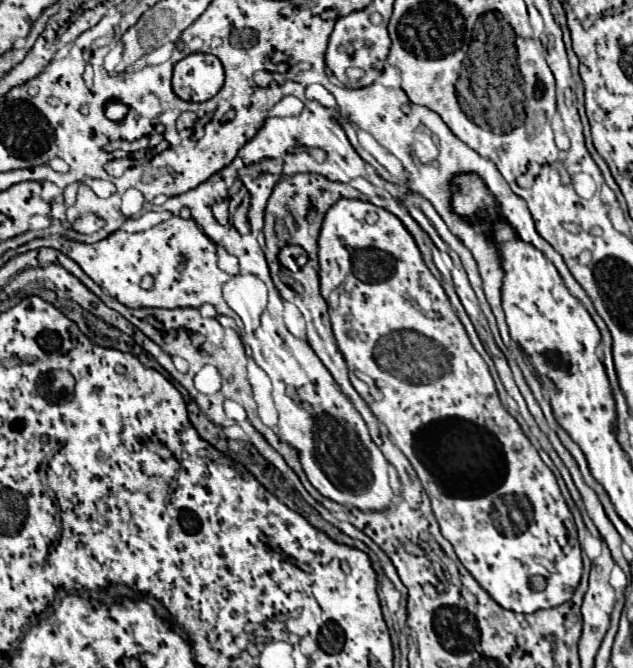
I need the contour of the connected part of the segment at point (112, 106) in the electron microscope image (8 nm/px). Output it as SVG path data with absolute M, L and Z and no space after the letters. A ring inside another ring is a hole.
M113 99L113 101L109 101L105 105L105 117L111 119L111 121L123 121L127 111L129 111L129 107L123 101L119 101L119 99Z

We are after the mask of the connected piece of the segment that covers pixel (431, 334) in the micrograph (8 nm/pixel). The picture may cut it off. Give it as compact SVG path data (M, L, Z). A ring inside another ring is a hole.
M339 199L327 211L325 221L323 221L323 227L321 227L321 235L319 235L319 277L321 277L321 293L323 293L323 299L329 303L329 315L331 315L333 333L335 333L337 345L339 345L339 349L341 349L345 361L347 361L351 383L353 383L355 391L363 397L363 401L371 407L373 415L387 427L391 441L411 461L417 477L421 479L421 483L423 483L423 487L425 487L425 491L427 491L427 495L431 499L433 513L435 513L435 517L439 521L441 533L443 533L445 539L451 541L451 545L453 545L459 561L467 567L467 571L479 581L479 585L501 607L511 609L515 613L533 613L537 609L549 609L549 607L557 607L557 605L569 601L573 597L573 591L577 589L577 585L579 585L581 579L581 548L580 544L577 543L577 529L575 529L573 515L571 515L571 511L569 511L569 507L567 507L567 503L565 503L565 499L563 499L563 495L559 491L559 485L557 485L555 475L541 461L541 457L535 451L535 447L523 435L519 423L501 405L487 363L483 361L483 357L471 345L471 341L469 341L469 337L465 333L465 327L461 325L461 321L457 319L455 311L451 309L449 297L445 295L441 283L433 277L433 273L423 263L421 251L419 251L415 239L411 237L411 233L405 229L405 225L393 213L389 213L389 211L385 211L381 207L371 205L367 201L361 201L361 199ZM437 345L441 345L443 351L451 355L451 359L449 359L449 371L447 373L441 373L441 375L439 375L439 359L437 359L437 353L433 353L433 347L437 347ZM475 477L495 477L495 487L487 487L487 483L479 483L479 487L475 487ZM533 577L543 577L545 579L545 585L543 585L543 589L539 593L533 593L533 581L531 581Z

